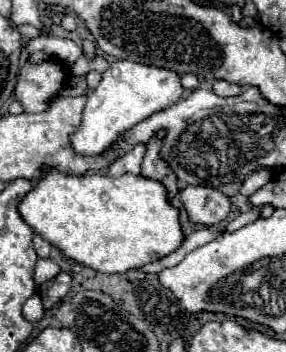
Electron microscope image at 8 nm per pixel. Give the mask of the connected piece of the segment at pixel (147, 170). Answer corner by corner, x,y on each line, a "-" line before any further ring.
160,131
160,135
154,135
154,139
148,141
144,163
142,163
142,175
164,183
164,187
168,189
168,197
172,199
178,195
180,189
178,189
178,179
176,179
176,175
172,175
172,169
168,167
168,163
164,163
164,159
160,159
162,145
164,145
164,131

